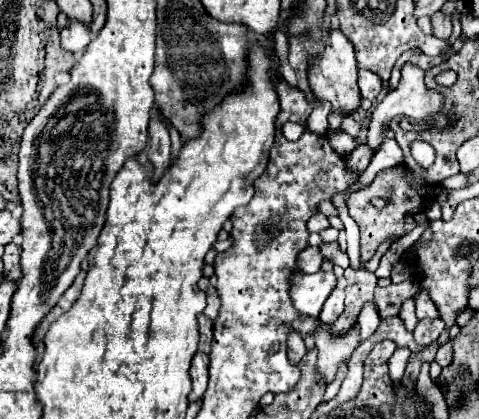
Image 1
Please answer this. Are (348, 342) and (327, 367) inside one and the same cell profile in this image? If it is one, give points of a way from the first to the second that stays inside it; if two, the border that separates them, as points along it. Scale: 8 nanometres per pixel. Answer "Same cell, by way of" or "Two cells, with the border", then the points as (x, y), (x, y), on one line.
Same cell, by way of (335, 352)

